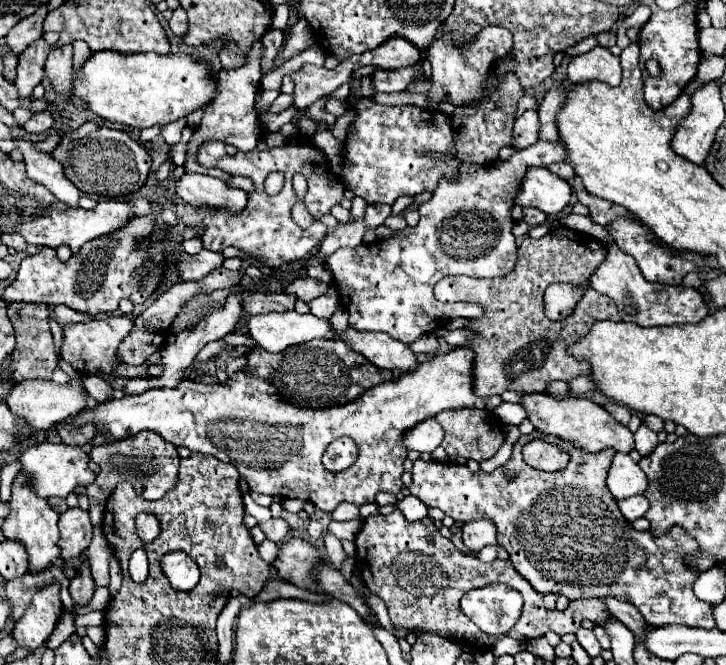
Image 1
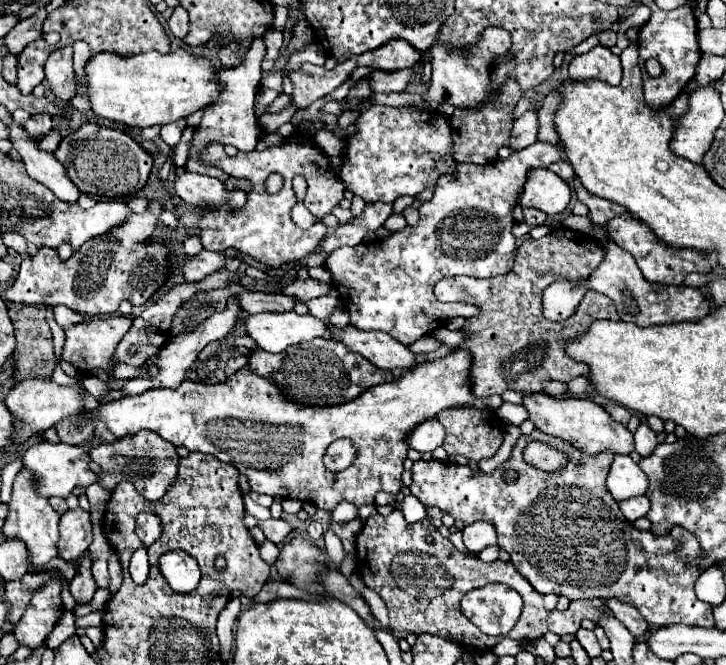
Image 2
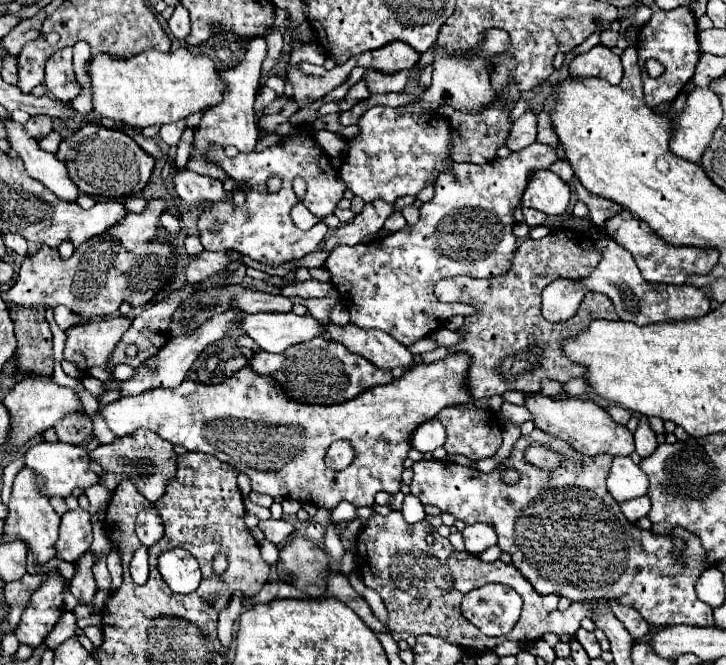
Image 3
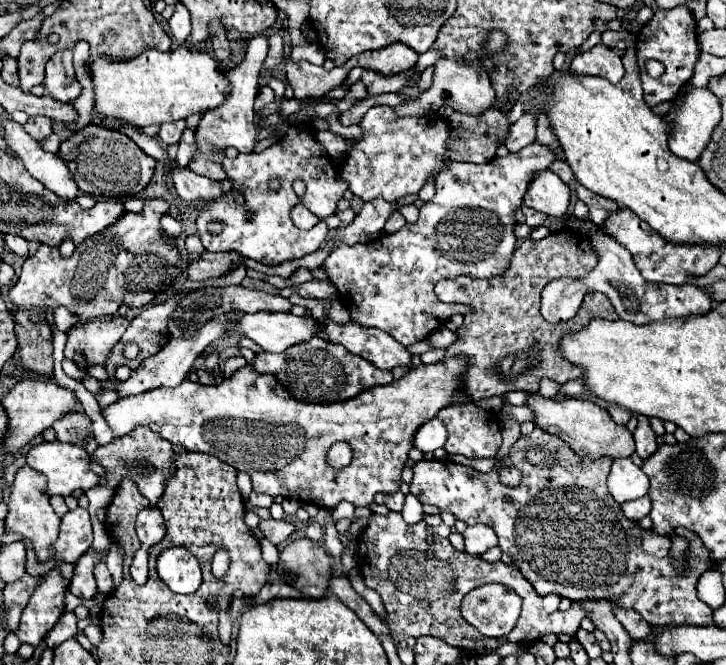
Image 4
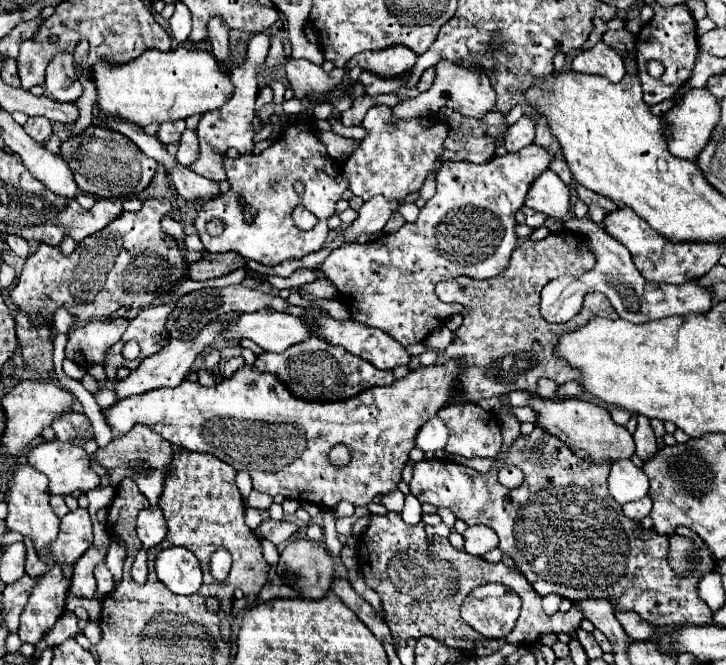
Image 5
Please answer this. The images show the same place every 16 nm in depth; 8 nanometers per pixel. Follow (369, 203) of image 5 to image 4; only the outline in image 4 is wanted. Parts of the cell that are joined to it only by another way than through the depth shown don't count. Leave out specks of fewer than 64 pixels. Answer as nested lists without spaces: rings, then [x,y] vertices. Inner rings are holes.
[[[380,196],[376,200],[364,202],[364,206],[362,206],[360,214],[356,216],[356,220],[346,228],[336,230],[334,236],[340,238],[344,244],[356,244],[362,234],[372,236],[372,234],[380,232],[394,210],[396,210],[396,202],[380,200]]]

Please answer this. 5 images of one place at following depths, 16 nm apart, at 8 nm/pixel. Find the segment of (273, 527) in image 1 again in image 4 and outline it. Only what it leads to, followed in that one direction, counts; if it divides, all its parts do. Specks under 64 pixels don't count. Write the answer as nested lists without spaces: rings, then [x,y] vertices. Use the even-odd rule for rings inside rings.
[[[272,518],[260,522],[258,528],[262,530],[264,538],[270,540],[272,544],[276,544],[276,546],[282,544],[282,542],[286,542],[296,532],[296,526],[294,524],[290,524],[286,520],[272,520]]]

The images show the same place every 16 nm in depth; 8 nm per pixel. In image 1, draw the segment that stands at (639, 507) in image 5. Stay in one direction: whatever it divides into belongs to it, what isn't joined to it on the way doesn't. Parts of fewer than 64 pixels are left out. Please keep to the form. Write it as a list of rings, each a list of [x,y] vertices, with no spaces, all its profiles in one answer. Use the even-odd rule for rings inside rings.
[[[634,496],[628,500],[618,500],[618,508],[628,522],[634,522],[636,518],[642,518],[648,512],[650,502],[646,500],[646,496]]]

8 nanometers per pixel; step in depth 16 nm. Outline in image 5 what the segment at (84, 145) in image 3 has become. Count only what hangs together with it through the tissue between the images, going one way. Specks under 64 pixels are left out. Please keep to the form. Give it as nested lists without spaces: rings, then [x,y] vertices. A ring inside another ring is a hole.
[[[88,126],[80,136],[68,138],[62,144],[60,156],[70,164],[74,170],[74,180],[82,192],[94,194],[94,196],[136,196],[148,184],[152,182],[158,164],[144,156],[132,140],[128,140],[124,134],[100,128],[100,126]]]

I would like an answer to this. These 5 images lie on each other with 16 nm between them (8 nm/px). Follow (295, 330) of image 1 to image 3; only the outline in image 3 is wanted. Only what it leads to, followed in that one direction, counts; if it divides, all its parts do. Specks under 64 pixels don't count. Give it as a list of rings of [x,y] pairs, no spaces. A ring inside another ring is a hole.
[[[292,312],[246,314],[238,322],[238,330],[244,336],[252,338],[266,352],[284,352],[288,346],[326,334],[324,324],[314,316],[296,316]]]

